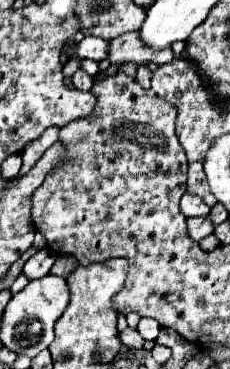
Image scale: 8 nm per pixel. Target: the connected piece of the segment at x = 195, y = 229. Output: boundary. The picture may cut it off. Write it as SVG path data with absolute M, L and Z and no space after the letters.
M192 217L186 223L188 223L188 237L192 241L200 241L202 237L206 237L214 231L210 217Z

